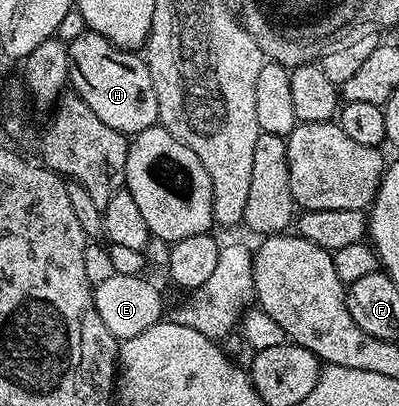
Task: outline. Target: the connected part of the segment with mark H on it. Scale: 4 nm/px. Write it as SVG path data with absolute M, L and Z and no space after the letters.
M87 29L86 33L76 36L76 40L72 40L66 47L68 52L68 86L73 93L80 96L80 100L84 100L84 104L88 104L88 108L92 108L92 112L96 112L99 120L104 120L104 124L108 124L108 128L116 128L116 132L127 136L133 136L144 132L148 128L159 125L158 121L158 105L156 104L156 88L152 76L146 67L145 57L139 56L132 50L121 50L118 46L113 46L111 42L104 36L100 36L94 30Z

